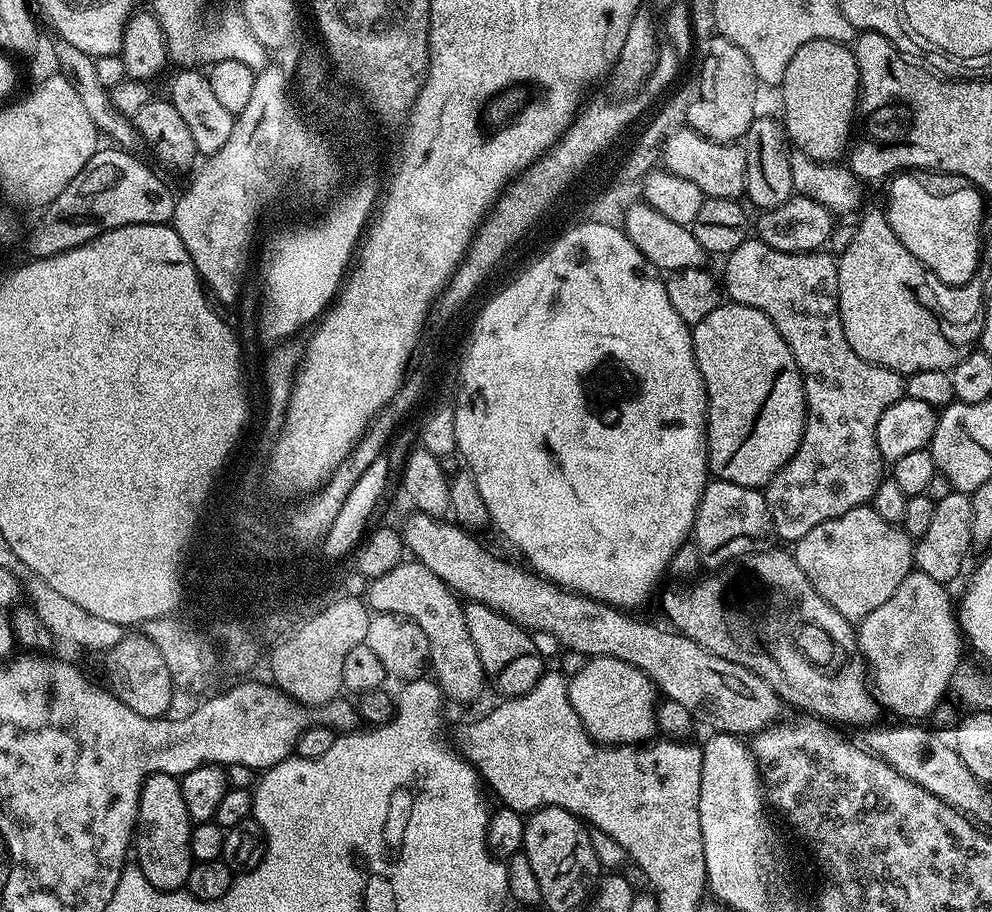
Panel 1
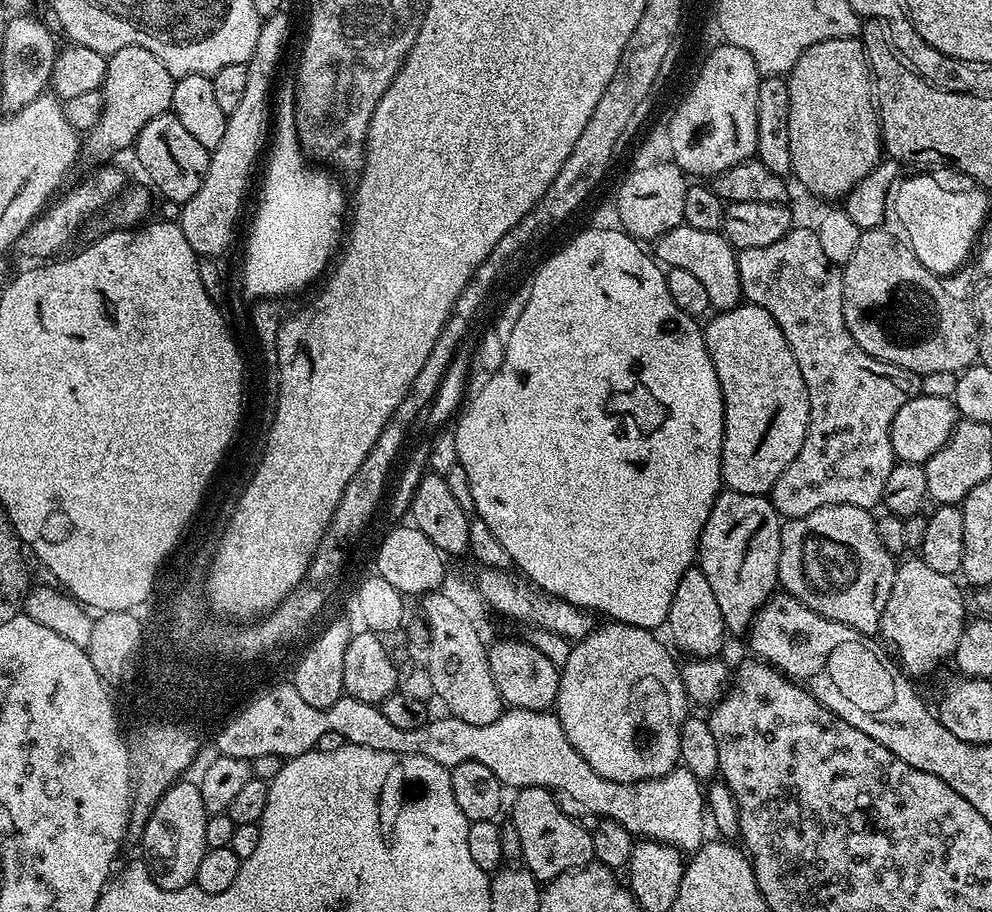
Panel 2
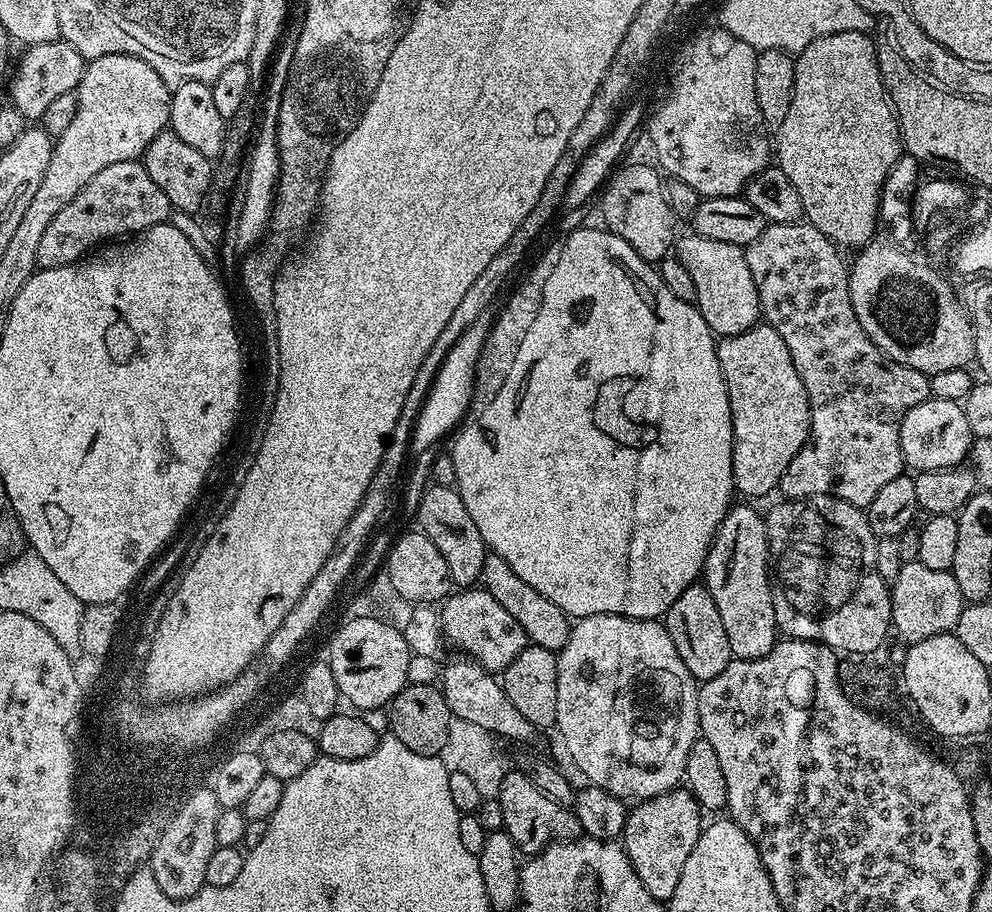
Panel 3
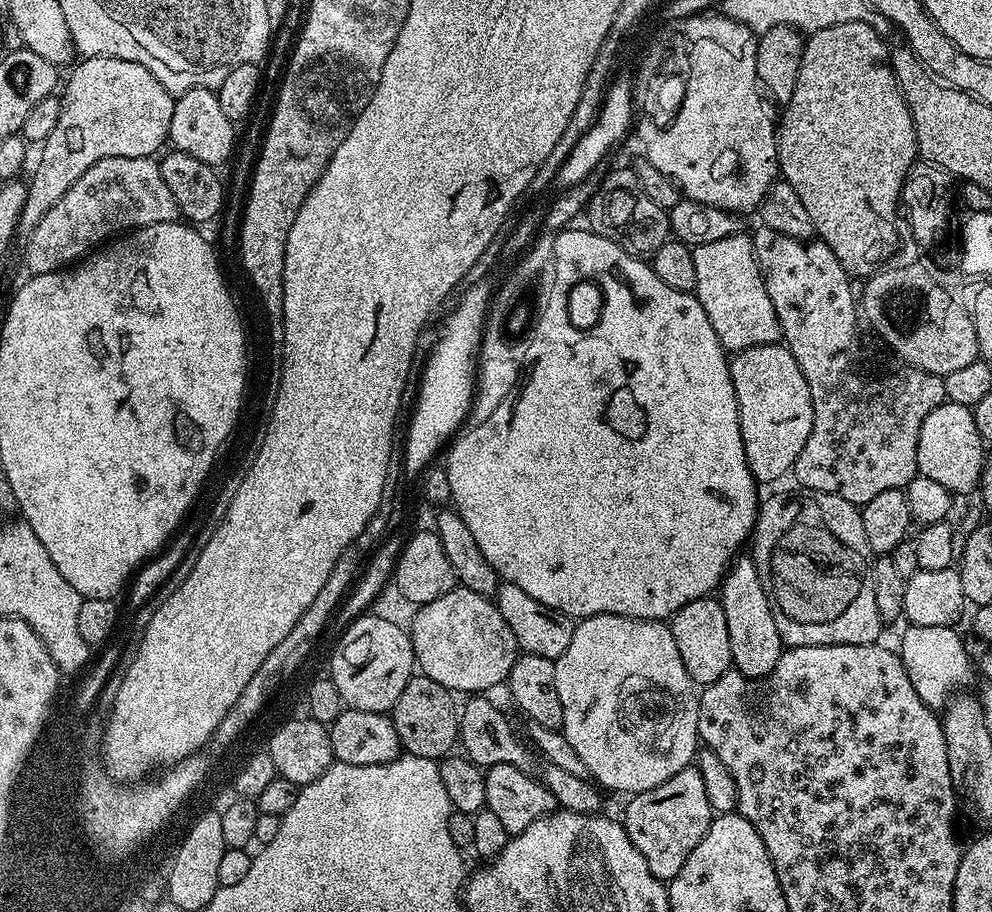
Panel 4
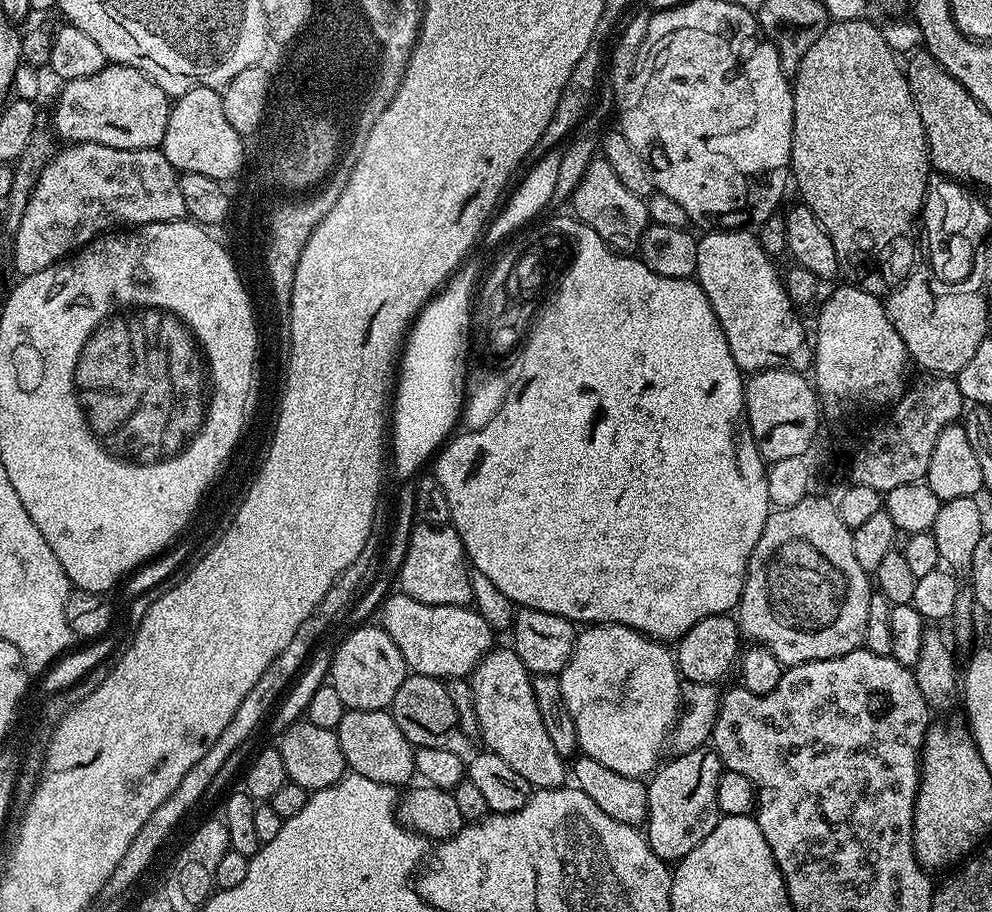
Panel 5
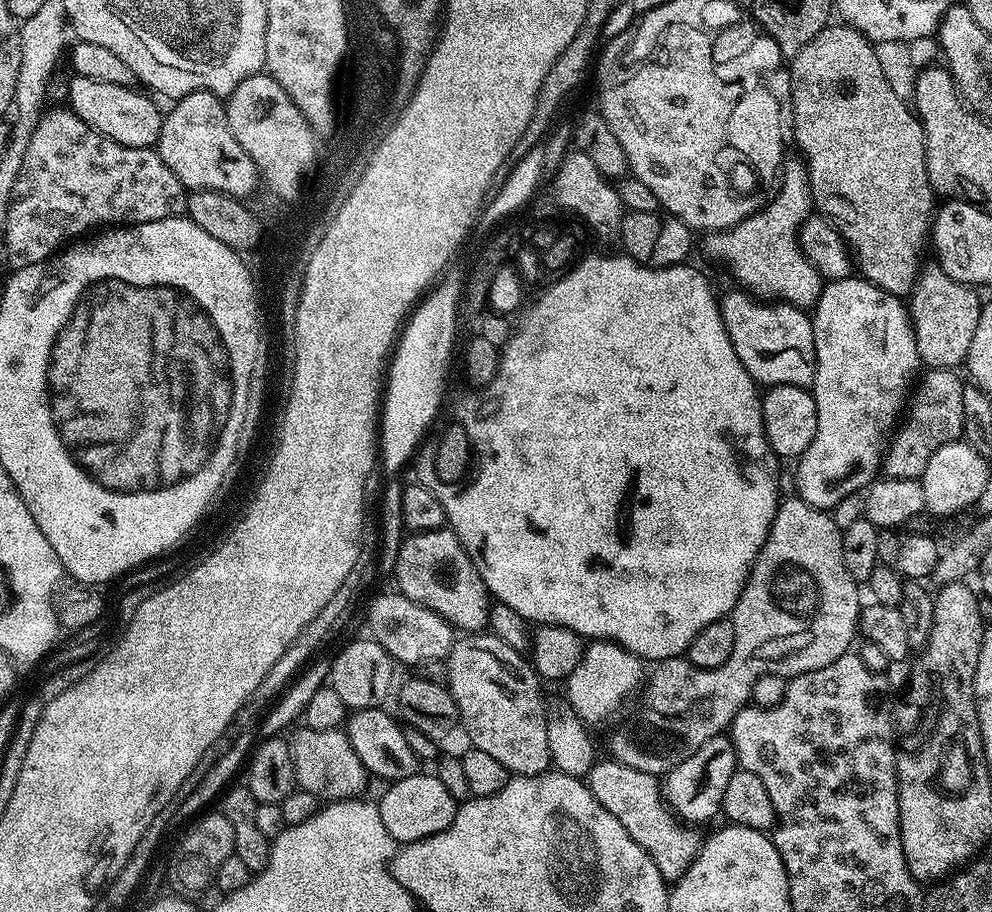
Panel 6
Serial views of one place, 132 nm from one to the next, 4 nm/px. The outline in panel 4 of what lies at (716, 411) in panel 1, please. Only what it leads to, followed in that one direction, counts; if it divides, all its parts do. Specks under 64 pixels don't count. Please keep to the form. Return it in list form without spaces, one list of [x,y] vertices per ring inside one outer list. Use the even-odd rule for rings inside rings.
[[[783,343],[750,346],[731,357],[728,369],[738,398],[742,446],[746,450],[752,477],[761,485],[780,480],[796,466],[806,438],[814,426],[810,386],[798,370],[794,354]]]

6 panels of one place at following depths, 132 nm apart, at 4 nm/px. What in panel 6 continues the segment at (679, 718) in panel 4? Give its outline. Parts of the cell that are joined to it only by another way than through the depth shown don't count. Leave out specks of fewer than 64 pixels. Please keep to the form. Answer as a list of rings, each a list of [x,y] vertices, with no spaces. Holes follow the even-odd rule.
[[[592,640],[585,647],[582,662],[578,662],[578,666],[574,666],[574,670],[568,675],[566,699],[586,722],[602,720],[614,711],[632,690],[634,692],[637,689],[642,680],[640,667],[640,657],[628,652],[622,645],[613,644],[610,640]]]

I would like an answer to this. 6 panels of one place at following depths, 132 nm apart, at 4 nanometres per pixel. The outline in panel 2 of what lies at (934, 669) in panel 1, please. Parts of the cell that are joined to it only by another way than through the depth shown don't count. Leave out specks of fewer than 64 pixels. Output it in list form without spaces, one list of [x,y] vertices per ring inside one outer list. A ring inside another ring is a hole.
[[[919,558],[905,559],[896,569],[894,586],[882,614],[880,632],[900,651],[899,663],[909,677],[924,676],[939,660],[951,657],[966,625],[964,596],[953,577],[930,570]]]

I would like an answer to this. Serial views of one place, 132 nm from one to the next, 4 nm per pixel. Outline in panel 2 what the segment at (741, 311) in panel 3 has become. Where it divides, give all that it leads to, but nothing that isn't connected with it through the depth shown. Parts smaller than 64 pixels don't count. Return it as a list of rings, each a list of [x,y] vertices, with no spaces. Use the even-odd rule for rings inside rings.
[[[682,223],[674,230],[662,234],[655,241],[654,256],[661,265],[668,268],[681,268],[694,274],[706,289],[709,305],[716,310],[735,308],[741,303],[740,275],[738,274],[737,249],[720,232],[710,230],[694,230],[690,225]]]

